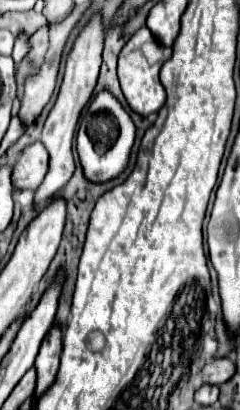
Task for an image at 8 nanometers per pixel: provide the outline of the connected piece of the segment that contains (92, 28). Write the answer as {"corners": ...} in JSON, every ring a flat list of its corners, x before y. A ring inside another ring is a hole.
{"corners":[[94,17,78,35,74,49,68,55,66,61,66,71,64,71,64,81,60,87,60,95,44,123,42,129,42,143,50,153,50,169,42,181,42,185,36,189,34,193,34,205,44,205,48,203,52,197,56,197,64,185,70,181,70,177,74,175,74,135,76,135,76,127,78,127,78,119,82,109,86,107,86,103,92,99,94,87,96,87,96,79,98,79,98,69,100,69,100,61,102,61,102,25,100,25,100,17]]}

